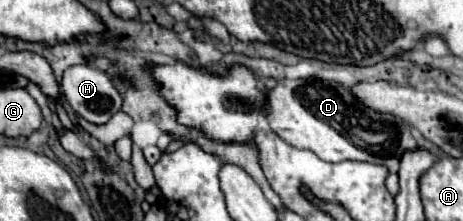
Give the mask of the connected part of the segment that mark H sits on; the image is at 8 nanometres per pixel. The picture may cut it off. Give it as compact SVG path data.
M77 64L63 74L63 94L69 106L93 124L105 124L117 110L121 110L121 94L111 76L99 68Z

